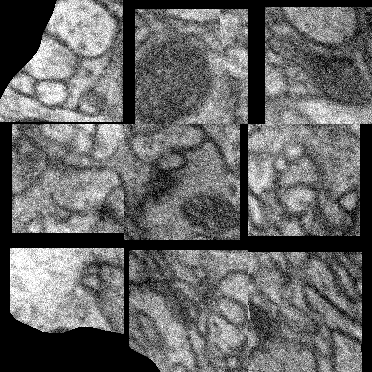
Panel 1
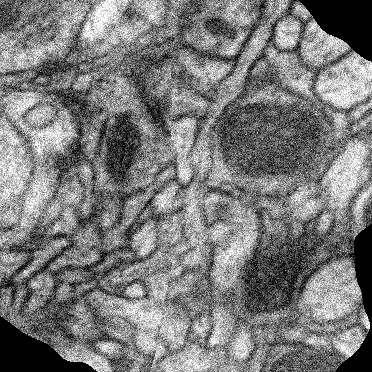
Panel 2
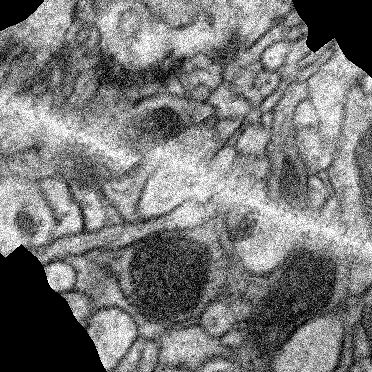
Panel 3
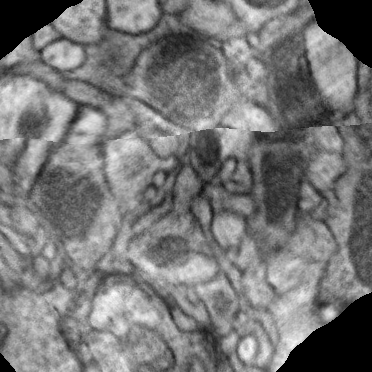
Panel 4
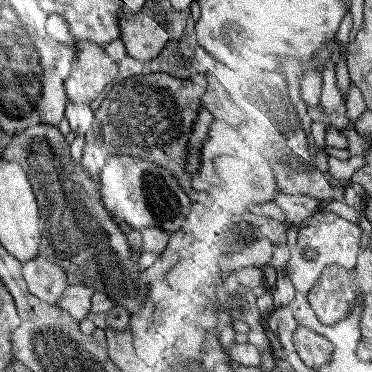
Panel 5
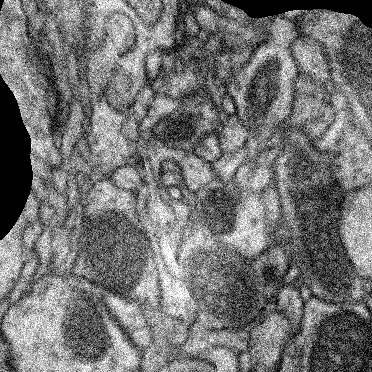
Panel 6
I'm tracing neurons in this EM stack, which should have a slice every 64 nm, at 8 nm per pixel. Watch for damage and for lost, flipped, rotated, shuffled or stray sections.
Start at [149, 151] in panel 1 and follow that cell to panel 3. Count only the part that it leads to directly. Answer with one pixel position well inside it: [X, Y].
[165, 189]

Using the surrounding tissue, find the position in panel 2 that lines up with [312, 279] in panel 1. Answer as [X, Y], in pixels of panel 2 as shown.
[78, 248]

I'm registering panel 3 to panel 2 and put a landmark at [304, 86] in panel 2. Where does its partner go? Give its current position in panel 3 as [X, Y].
[113, 299]

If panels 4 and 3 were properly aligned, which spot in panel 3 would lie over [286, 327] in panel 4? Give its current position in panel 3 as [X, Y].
[337, 62]

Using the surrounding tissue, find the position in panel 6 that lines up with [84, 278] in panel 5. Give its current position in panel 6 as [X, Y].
[324, 156]

